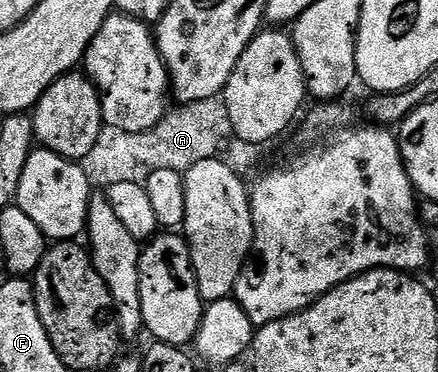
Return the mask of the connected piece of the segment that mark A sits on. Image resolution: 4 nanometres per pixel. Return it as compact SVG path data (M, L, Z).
M223 98L185 103L169 110L157 127L140 133L126 133L122 129L101 127L94 149L86 153L82 166L89 183L96 189L107 189L118 181L144 183L158 169L186 172L198 161L215 159L234 144L230 113Z

